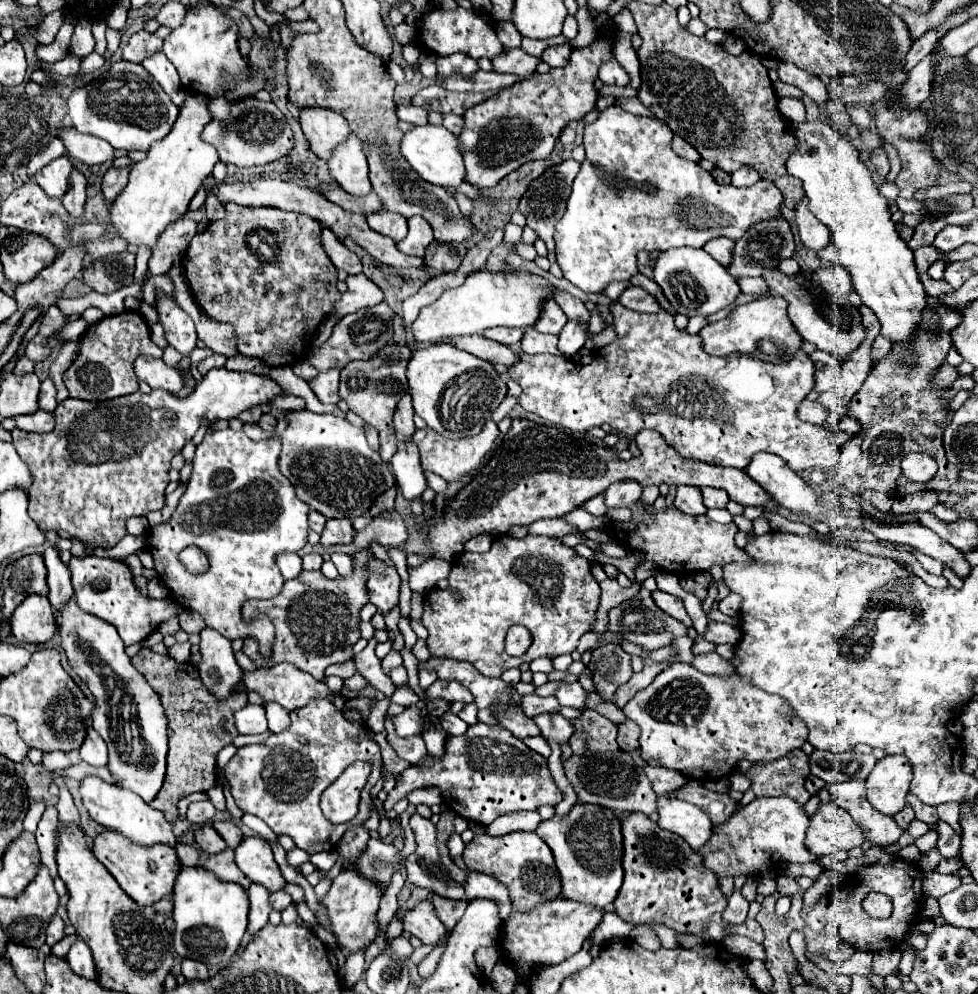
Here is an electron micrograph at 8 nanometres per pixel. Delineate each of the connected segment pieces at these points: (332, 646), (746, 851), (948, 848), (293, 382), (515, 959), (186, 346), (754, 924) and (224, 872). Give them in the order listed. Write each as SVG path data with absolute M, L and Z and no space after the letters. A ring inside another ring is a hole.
M359 552L353 562L353 576L329 580L321 572L301 572L297 578L285 582L283 592L271 600L249 600L243 604L243 620L251 622L257 616L269 616L275 626L275 644L271 658L263 658L257 640L247 638L243 652L261 668L279 662L291 662L297 668L309 672L313 678L323 680L329 664L351 660L351 646L359 636L359 610L369 602L363 568L369 562L371 552ZM263 610L263 612L257 612ZM283 622L283 624L281 624Z
M755 798L747 806L743 806L737 814L725 822L725 826L715 828L709 844L701 848L701 856L705 856L707 868L711 868L717 876L723 874L745 874L755 876L757 868L777 864L779 860L791 862L815 862L817 856L805 846L805 830L809 828L809 814L805 808L789 798Z
M941 820L937 824L937 832L939 832L937 850L941 852L941 856L945 856L945 858L959 856L959 848L961 848L959 832L955 832L947 822L941 822Z
M273 366L269 372L269 378L273 378L285 392L301 396L307 404L307 410L313 410L317 414L332 414L340 418L346 418L346 414L342 412L336 405L321 404L317 400L317 396L313 394L311 386L299 378L291 366Z
M563 898L541 902L529 912L511 910L509 918L503 922L499 946L505 950L505 956L513 962L517 970L529 974L531 968L537 970L543 966L555 966L577 954L583 940L599 926L601 916L603 910L599 908L589 908L587 904Z
M157 290L157 310L167 342L183 356L189 356L197 346L197 332L193 320L189 320L189 314L177 308L177 304L161 290Z
M747 918L743 924L737 924L737 928L741 928L741 936L751 938L753 942L763 942L763 938L765 938L759 922L753 918Z
M225 848L219 854L207 856L207 860L203 862L203 868L209 870L209 872L213 872L219 880L235 882L235 884L243 886L245 890L251 886L251 880L247 880L247 876L237 868L237 864L233 860L233 850L231 848Z

